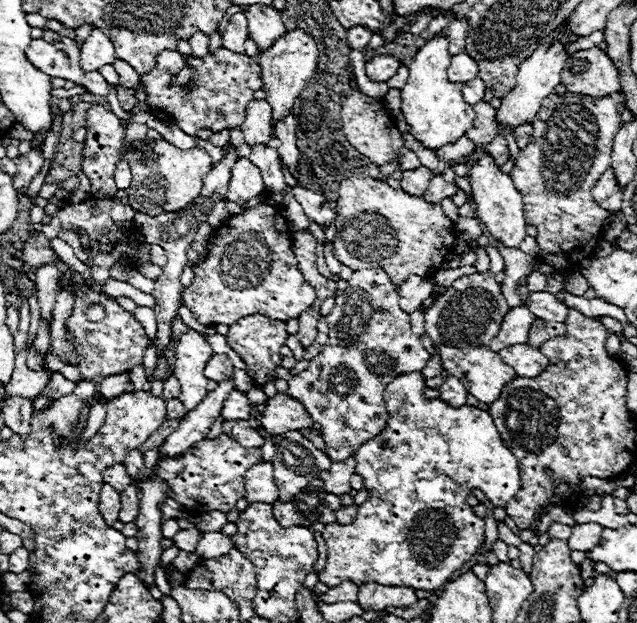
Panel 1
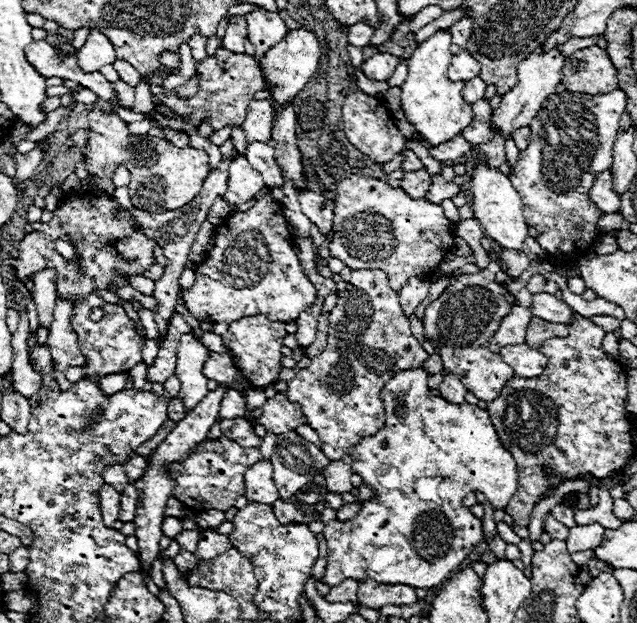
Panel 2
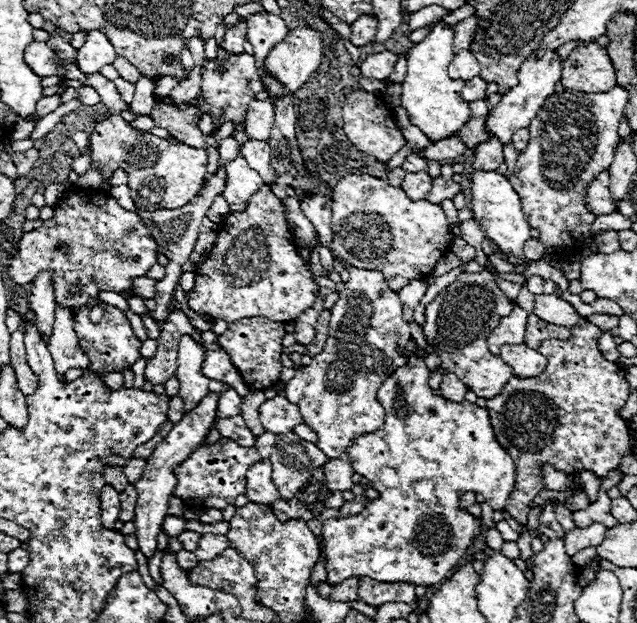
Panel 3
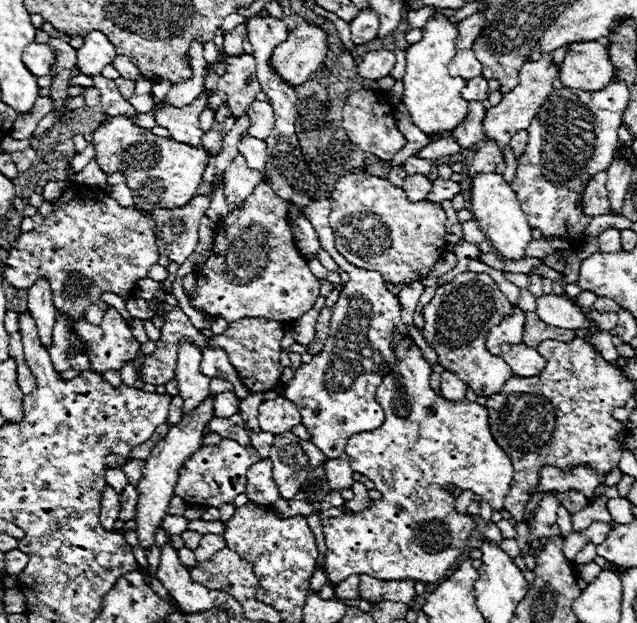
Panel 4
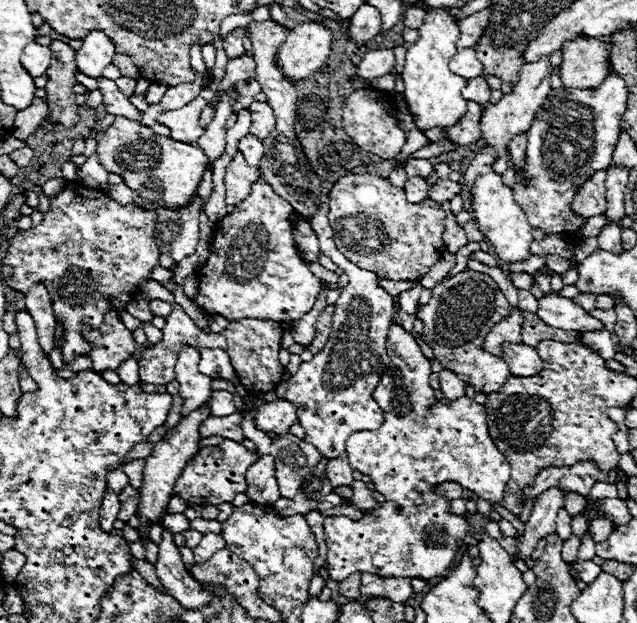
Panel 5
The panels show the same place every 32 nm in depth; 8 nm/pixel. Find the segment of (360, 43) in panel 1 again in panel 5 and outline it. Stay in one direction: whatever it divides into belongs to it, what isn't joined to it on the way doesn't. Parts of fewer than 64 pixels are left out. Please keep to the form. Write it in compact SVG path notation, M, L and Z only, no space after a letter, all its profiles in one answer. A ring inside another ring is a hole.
M366 4L366 6L360 6L356 10L356 14L352 16L352 20L348 20L348 28L350 28L350 36L356 40L356 42L366 42L374 36L380 34L380 12Z

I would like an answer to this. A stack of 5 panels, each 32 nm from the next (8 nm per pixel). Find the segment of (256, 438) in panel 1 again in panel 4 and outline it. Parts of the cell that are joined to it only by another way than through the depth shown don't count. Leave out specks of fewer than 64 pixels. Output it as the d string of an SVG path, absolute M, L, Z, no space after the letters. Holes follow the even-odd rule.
M240 414L230 416L230 418L210 420L208 426L206 426L206 434L210 434L210 432L218 432L222 438L236 440L238 444L244 444L244 446L248 446L252 442L248 432L246 432L246 426L244 426L244 420L242 420Z

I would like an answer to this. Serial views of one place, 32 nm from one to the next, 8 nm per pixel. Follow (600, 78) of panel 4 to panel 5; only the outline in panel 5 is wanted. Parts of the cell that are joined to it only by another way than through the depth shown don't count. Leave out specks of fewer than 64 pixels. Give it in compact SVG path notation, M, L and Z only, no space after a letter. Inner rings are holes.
M576 38L562 44L560 78L568 88L598 88L610 72L608 48L596 38Z

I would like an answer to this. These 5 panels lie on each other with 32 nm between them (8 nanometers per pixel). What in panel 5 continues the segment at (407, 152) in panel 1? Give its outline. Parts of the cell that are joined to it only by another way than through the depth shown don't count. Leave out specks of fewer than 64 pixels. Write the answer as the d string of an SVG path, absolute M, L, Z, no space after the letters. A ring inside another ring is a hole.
M408 158L404 162L404 170L406 170L408 176L424 176L424 178L428 178L432 174L432 164L430 164L430 160Z

